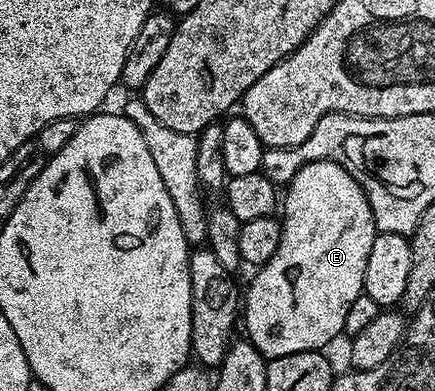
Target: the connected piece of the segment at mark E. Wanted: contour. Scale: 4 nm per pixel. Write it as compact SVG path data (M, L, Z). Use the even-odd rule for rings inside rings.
M317 160L316 162L306 163L301 167L285 187L280 210L282 217L280 222L282 225L280 245L277 246L276 252L272 254L272 258L255 271L257 273L251 280L247 292L245 289L242 300L242 327L244 326L246 330L246 332L244 332L245 337L251 344L256 346L262 356L265 356L268 360L283 357L287 354L321 351L325 349L324 346L330 343L338 334L340 336L343 333L347 322L348 308L358 296L363 295L364 271L367 265L369 251L372 250L372 242L375 241L378 233L371 204L368 202L367 195L364 194L363 188L334 160Z

